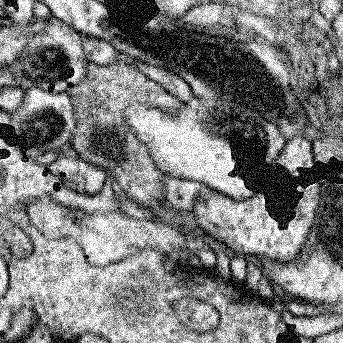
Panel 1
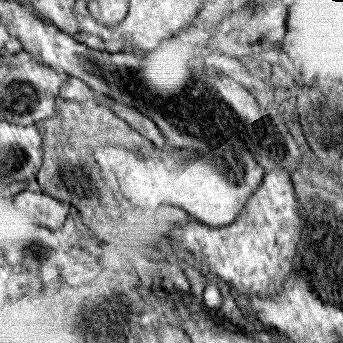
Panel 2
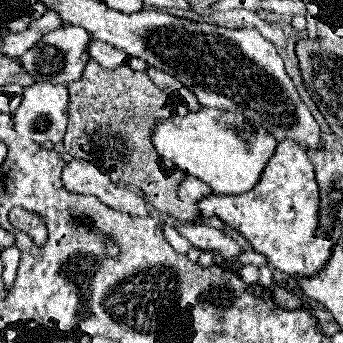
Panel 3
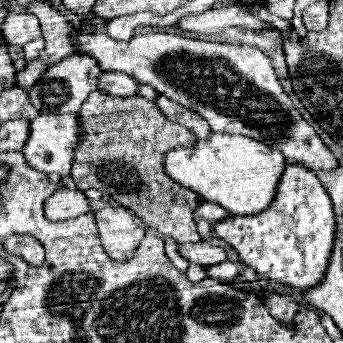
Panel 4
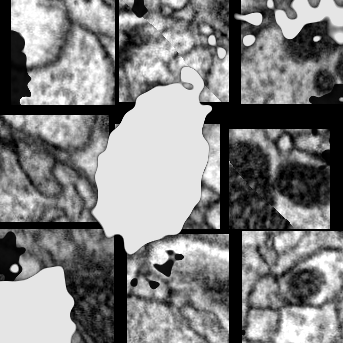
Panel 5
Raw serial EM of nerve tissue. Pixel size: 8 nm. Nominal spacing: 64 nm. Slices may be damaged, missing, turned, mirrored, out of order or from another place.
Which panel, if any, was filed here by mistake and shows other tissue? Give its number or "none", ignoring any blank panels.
none

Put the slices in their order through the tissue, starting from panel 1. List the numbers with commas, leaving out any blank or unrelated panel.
1, 2, 3, 4, 5

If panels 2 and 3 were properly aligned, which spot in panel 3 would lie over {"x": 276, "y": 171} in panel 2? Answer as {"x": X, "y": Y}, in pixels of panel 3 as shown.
{"x": 287, "y": 138}

